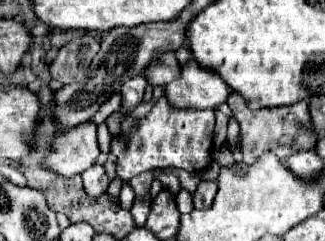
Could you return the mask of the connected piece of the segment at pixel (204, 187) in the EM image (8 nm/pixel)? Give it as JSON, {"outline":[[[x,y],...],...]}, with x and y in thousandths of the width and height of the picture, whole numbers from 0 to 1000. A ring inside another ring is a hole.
{"outline":[[[622,747],[597,805],[597,863],[615,863],[615,871],[640,863],[665,813],[665,788],[671,788],[665,747]]]}

